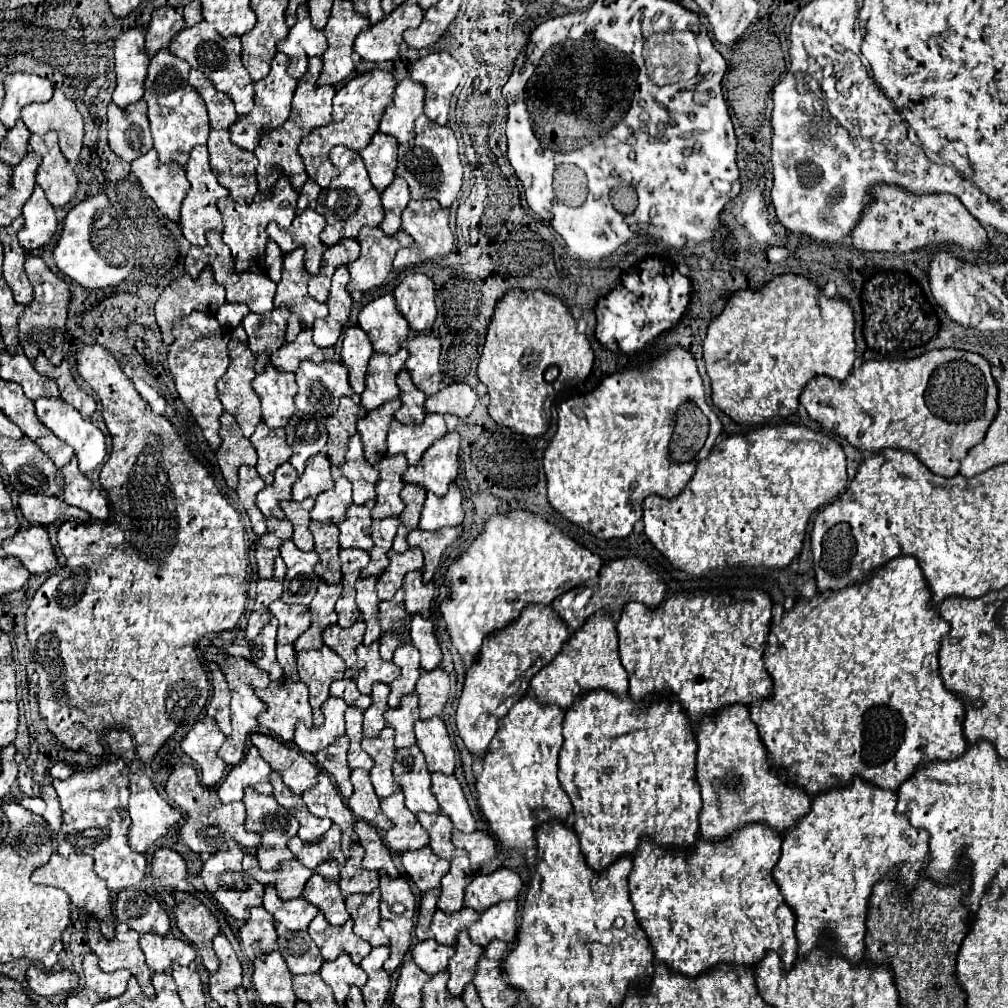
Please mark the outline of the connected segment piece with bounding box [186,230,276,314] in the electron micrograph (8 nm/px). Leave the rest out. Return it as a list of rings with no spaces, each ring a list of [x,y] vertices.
[[[212,230],[212,232],[208,232],[206,238],[208,238],[208,244],[206,244],[204,248],[200,248],[200,246],[192,246],[192,248],[190,248],[190,252],[188,252],[188,256],[186,256],[186,272],[188,272],[192,278],[196,278],[196,274],[198,274],[204,266],[210,264],[212,270],[214,270],[214,278],[226,288],[226,302],[246,304],[246,306],[250,306],[250,310],[256,312],[256,314],[268,314],[268,312],[272,312],[272,310],[274,310],[272,300],[274,300],[274,294],[276,294],[276,284],[270,280],[270,276],[268,276],[266,272],[250,272],[250,270],[238,272],[238,270],[234,268],[234,256],[232,256],[232,252],[228,250],[228,246],[222,242],[220,232]]]

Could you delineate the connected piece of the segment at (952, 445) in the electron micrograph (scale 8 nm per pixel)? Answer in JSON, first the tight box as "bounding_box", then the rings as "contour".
{"bounding_box":[800,348,998,478],"contour":[[[944,348],[932,350],[912,360],[870,360],[854,368],[844,382],[818,376],[800,394],[800,404],[808,410],[810,418],[826,432],[846,438],[856,450],[880,454],[886,448],[910,450],[916,454],[930,472],[952,478],[958,474],[962,458],[980,444],[986,428],[998,412],[998,386],[990,374],[990,364],[980,356],[964,350]]]}

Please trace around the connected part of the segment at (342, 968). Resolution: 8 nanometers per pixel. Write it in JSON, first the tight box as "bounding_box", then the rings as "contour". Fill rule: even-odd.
{"bounding_box":[320,954,366,1006],"contour":[[[342,954],[332,962],[324,962],[324,968],[320,968],[320,976],[332,988],[334,998],[340,1006],[344,1006],[350,986],[362,988],[366,984],[364,970],[358,964],[354,964],[348,954]]]}

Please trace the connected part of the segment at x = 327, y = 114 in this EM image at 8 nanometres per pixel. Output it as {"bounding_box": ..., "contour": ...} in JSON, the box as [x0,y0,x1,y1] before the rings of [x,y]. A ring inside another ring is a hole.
{"bounding_box":[254,58,336,192],"contour":[[[312,58],[310,64],[308,64],[308,72],[298,80],[298,88],[296,88],[294,98],[292,98],[290,118],[280,128],[274,128],[272,132],[266,132],[262,136],[262,140],[260,140],[260,144],[256,146],[254,154],[256,154],[258,162],[260,162],[258,168],[256,168],[256,176],[258,176],[260,190],[272,188],[272,184],[276,182],[278,174],[272,170],[274,164],[278,164],[290,176],[290,182],[292,182],[292,186],[298,192],[304,186],[304,182],[308,180],[308,172],[306,172],[306,168],[304,168],[304,164],[300,160],[300,154],[298,154],[298,144],[314,128],[326,126],[332,120],[332,98],[336,94],[334,86],[316,86],[316,80],[318,80],[320,72],[322,72],[322,58]]]}

